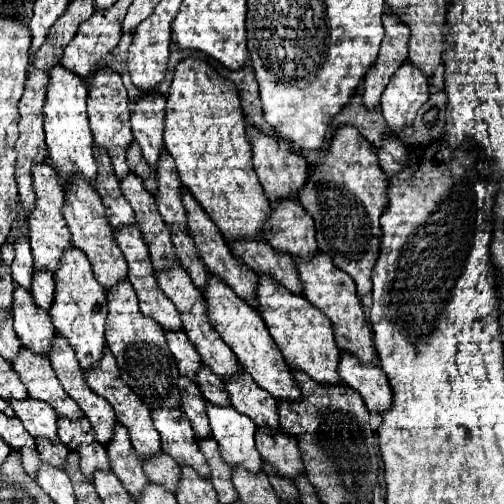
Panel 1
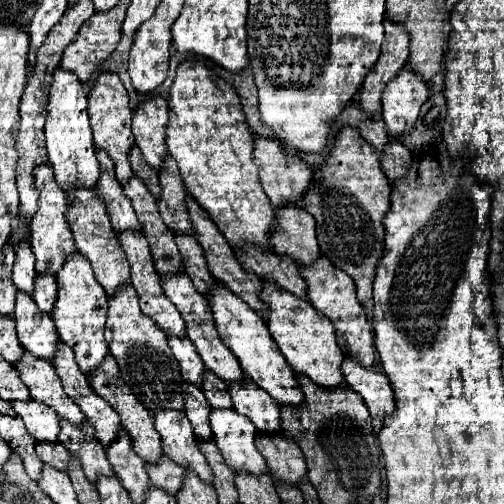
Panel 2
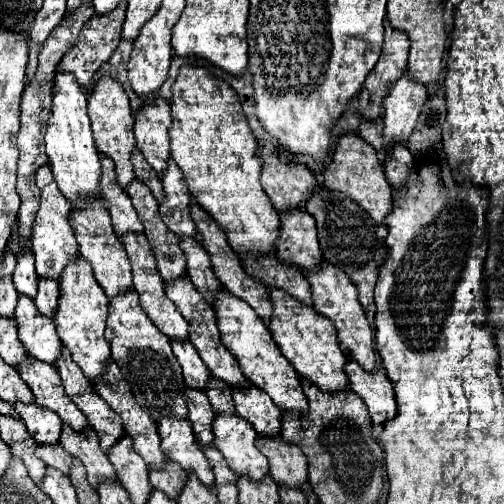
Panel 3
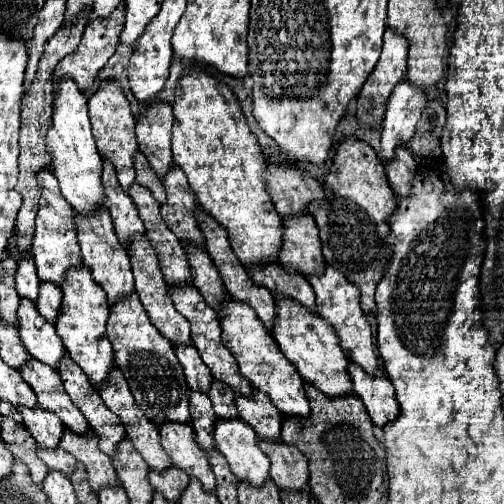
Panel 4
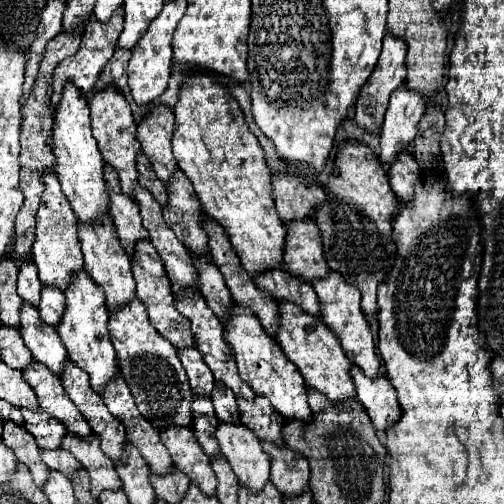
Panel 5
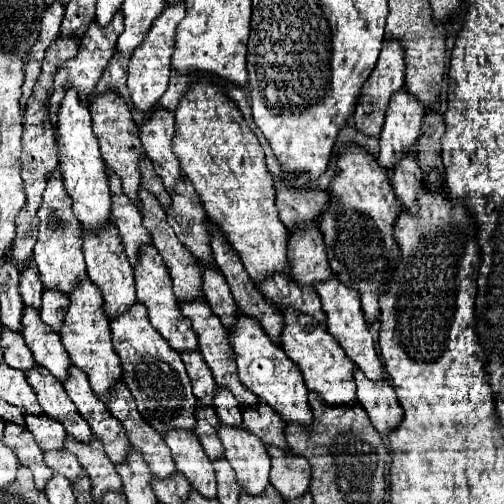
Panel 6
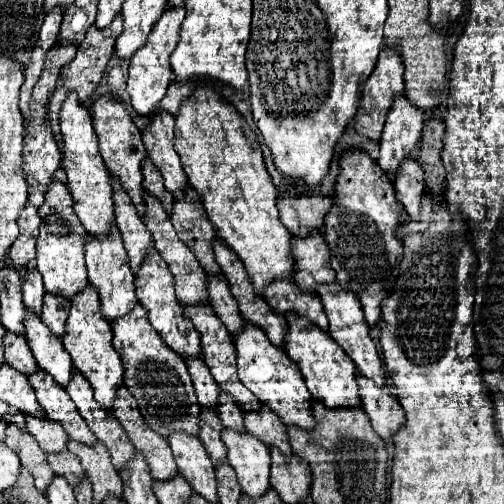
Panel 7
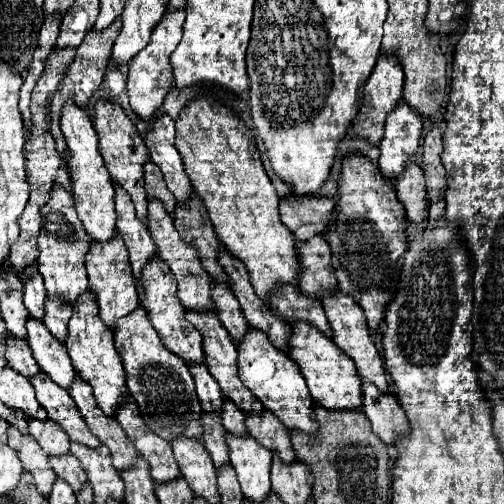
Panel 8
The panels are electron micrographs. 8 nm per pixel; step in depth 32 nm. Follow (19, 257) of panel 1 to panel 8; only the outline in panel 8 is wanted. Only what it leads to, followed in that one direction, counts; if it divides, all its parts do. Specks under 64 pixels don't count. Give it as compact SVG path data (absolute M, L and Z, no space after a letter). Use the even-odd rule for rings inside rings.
M34 274L30 282L24 286L24 306L30 312L32 318L42 320L44 318L44 302L46 302L46 288L40 274Z

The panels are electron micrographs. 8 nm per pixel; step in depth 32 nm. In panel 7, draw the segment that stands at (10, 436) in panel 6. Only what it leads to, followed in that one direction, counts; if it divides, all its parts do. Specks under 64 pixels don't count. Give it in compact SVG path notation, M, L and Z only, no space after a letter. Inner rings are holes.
M10 424L6 430L6 446L10 446L12 450L16 448L16 454L22 462L24 468L28 468L36 480L36 488L46 494L48 486L54 480L54 472L50 468L50 464L46 462L46 454L42 452L42 448L36 444L34 436L30 436L28 432L20 432L16 428L16 424Z

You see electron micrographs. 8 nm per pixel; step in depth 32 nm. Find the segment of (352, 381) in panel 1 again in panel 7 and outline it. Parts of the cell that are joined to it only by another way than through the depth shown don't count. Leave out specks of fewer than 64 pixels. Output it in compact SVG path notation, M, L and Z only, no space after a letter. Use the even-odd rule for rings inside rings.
M358 374L358 384L360 384L362 408L368 414L374 432L384 442L390 442L392 436L404 428L406 416L404 416L402 406L384 388L378 388L372 380L360 374Z

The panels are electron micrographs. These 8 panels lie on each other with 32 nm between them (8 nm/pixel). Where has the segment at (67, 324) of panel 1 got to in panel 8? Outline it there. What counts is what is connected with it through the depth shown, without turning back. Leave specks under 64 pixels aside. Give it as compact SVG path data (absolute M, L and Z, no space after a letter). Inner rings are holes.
M86 292L76 304L74 304L74 314L68 324L68 340L66 340L68 354L72 358L72 364L84 382L88 382L94 390L94 398L100 406L100 410L106 412L106 416L114 416L116 408L128 398L128 386L126 386L126 376L124 368L120 362L120 356L114 348L114 334L112 330L102 324L98 316L98 304L92 296L92 292Z

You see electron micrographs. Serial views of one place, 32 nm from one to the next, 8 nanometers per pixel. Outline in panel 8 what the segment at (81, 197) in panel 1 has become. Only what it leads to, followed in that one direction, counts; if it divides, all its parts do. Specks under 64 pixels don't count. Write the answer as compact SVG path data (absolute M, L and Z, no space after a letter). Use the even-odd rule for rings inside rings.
M116 236L114 240L106 242L106 244L90 244L90 252L86 254L86 268L88 268L88 280L90 280L90 290L94 292L96 304L100 308L100 320L114 330L116 322L124 316L128 316L130 312L134 312L140 306L138 300L138 292L134 286L134 278L132 278L132 268L130 268L130 260L128 260L128 252L126 246L122 242L120 236Z

